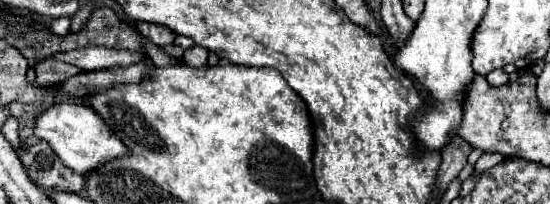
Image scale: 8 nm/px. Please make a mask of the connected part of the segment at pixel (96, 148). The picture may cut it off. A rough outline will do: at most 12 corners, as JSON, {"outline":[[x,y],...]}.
{"outline":[[57,101],[33,135],[79,175],[127,153],[93,109]]}

